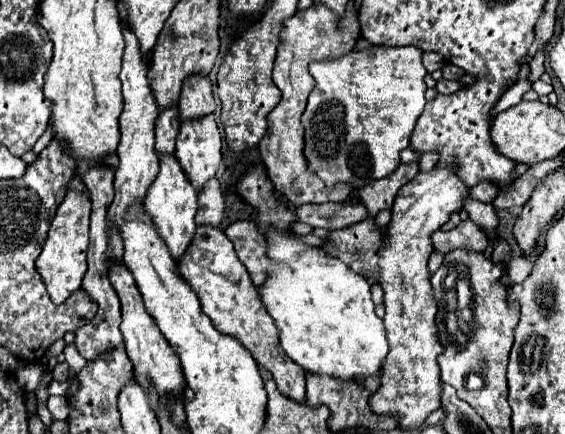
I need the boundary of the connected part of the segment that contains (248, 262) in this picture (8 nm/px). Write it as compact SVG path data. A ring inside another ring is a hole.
M235 221L225 229L225 235L235 245L235 251L241 263L247 267L253 283L259 287L271 265L271 259L265 255L265 241L257 231L253 221Z

